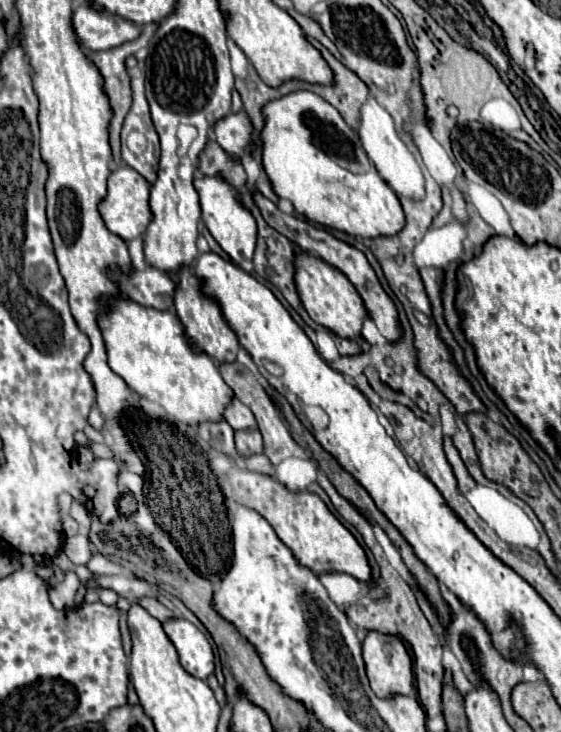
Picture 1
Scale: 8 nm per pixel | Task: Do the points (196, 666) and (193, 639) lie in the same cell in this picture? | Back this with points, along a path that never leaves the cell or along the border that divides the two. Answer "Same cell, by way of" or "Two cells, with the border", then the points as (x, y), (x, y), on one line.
Same cell, by way of (199, 653)

